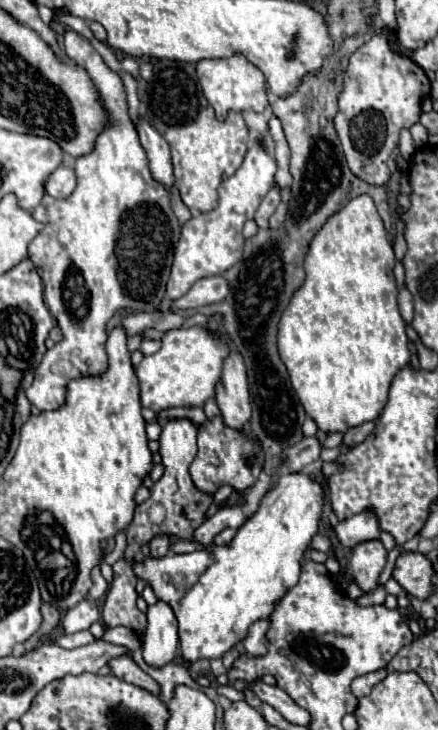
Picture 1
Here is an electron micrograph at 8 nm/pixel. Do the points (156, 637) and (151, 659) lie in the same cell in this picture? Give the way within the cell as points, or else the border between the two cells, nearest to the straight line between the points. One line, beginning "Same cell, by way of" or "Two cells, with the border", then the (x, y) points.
Same cell, by way of (153, 648)

